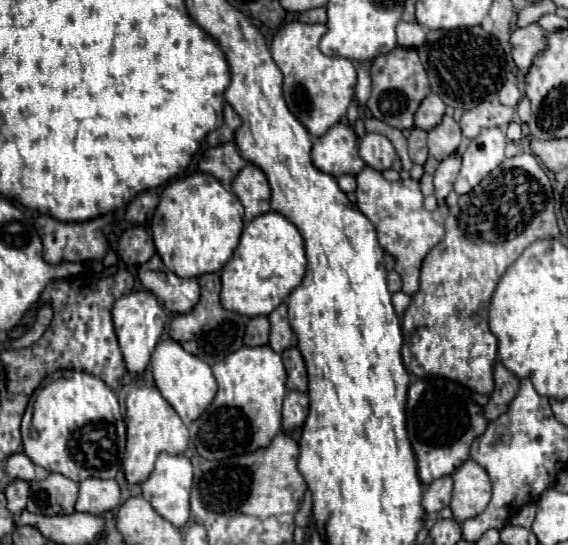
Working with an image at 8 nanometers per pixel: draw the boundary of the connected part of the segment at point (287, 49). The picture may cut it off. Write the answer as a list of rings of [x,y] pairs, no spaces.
[[[290,22],[276,32],[270,46],[272,58],[284,74],[286,104],[312,136],[322,136],[330,126],[340,122],[352,102],[356,88],[354,64],[346,58],[328,58],[318,50],[318,42],[324,34],[324,24]]]

